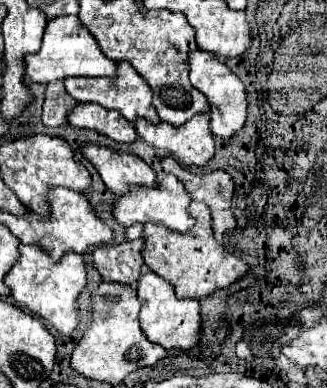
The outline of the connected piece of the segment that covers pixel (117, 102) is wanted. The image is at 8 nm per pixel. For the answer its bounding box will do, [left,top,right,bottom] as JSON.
[63,62,159,124]

